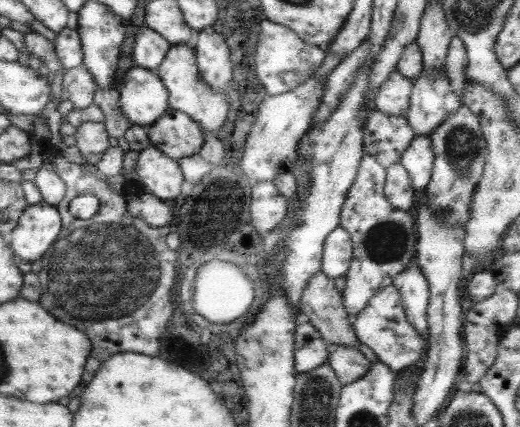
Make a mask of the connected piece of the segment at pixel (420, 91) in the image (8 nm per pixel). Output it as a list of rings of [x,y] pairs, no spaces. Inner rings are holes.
[[[421,70],[415,78],[406,113],[414,134],[430,135],[461,105],[453,92],[449,77],[443,70]]]

